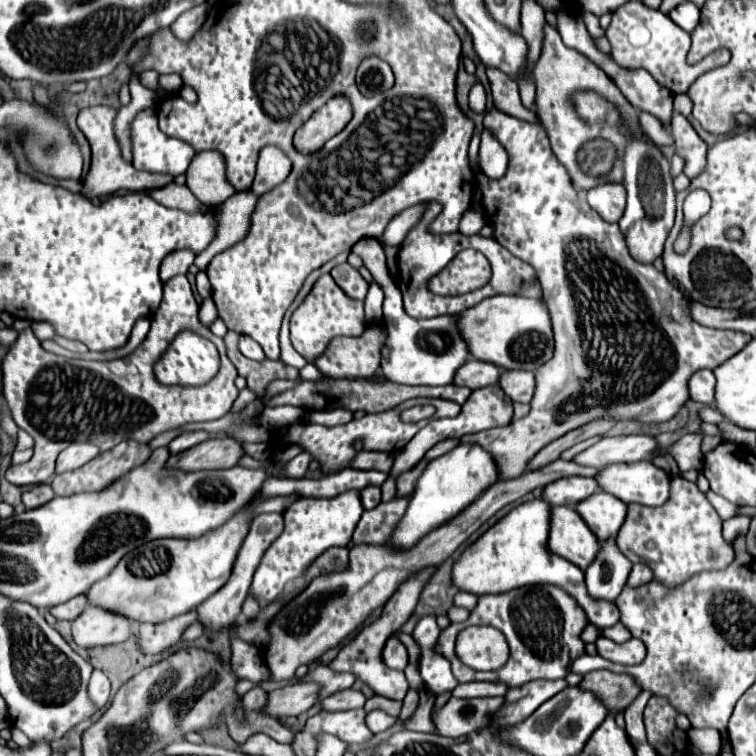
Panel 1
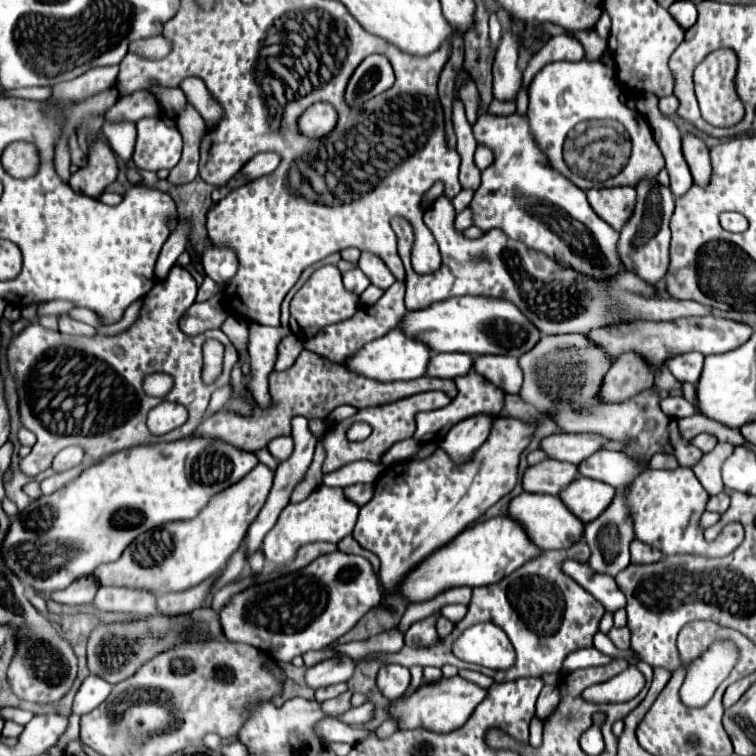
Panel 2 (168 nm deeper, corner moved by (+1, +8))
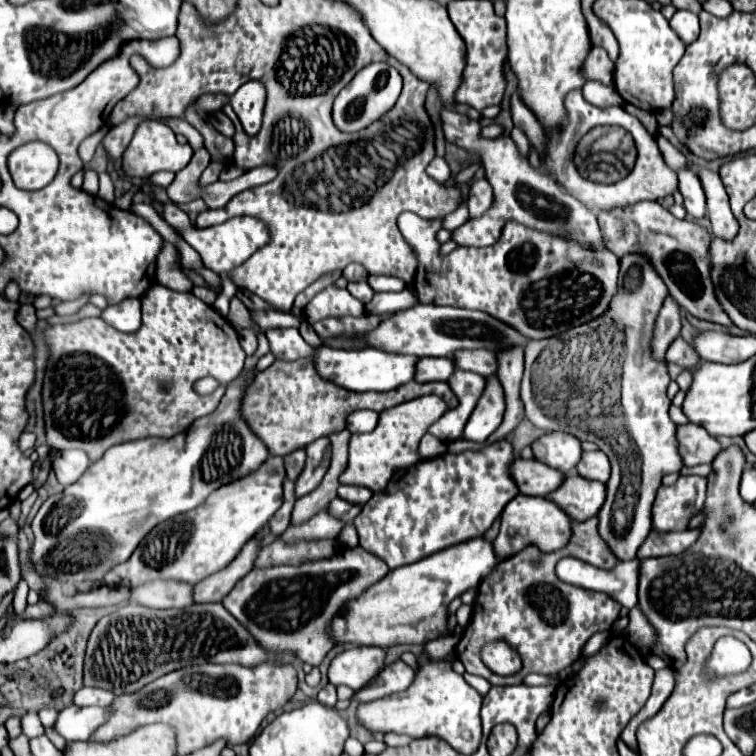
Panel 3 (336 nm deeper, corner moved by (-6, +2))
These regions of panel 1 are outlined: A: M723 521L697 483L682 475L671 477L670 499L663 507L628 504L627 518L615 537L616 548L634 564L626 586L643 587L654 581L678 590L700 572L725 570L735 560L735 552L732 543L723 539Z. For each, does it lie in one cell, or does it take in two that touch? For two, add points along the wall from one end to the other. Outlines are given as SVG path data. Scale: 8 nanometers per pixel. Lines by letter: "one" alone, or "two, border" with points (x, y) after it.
A: two, border (634, 564), (641, 562), (645, 565), (651, 571), (652, 580)

